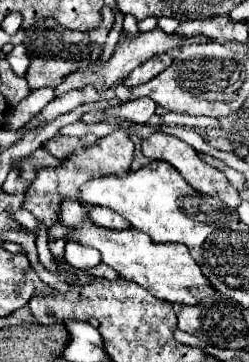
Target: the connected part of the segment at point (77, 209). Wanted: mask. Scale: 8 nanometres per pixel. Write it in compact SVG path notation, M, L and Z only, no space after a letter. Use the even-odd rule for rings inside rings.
M66 200L62 204L60 222L76 228L72 234L68 234L68 240L96 248L102 254L102 262L108 264L110 268L114 268L120 278L140 284L154 298L166 300L170 304L180 302L180 304L196 306L198 302L204 302L206 298L214 296L212 284L202 274L200 266L194 262L194 258L190 256L190 252L184 244L156 244L148 234L138 232L134 228L106 230L100 226L94 226L92 222L86 222L84 214L86 212L84 212L84 206L80 202Z

